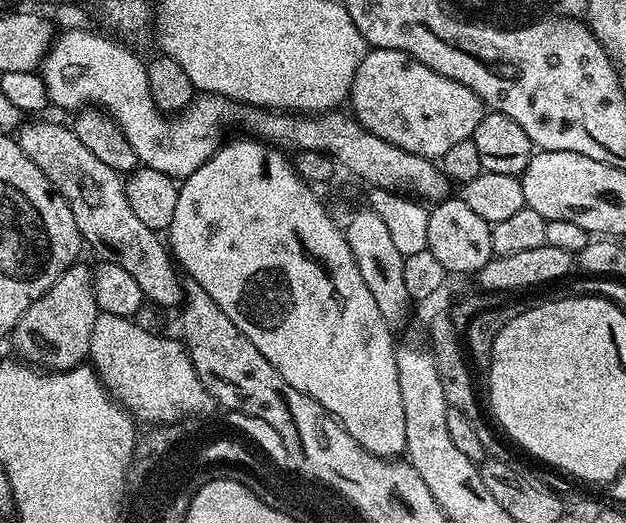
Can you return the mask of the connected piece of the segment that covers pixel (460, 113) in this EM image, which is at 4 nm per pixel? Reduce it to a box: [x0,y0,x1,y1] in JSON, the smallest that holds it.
[349,48,484,160]

